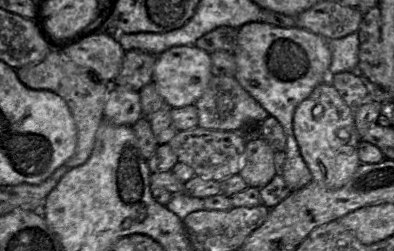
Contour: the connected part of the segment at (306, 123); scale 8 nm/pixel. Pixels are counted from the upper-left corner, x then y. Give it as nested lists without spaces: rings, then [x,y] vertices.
[[[330,82],[319,84],[310,96],[297,106],[293,116],[293,130],[313,181],[325,188],[343,187],[360,166],[358,146],[361,137],[355,124],[354,112]]]

